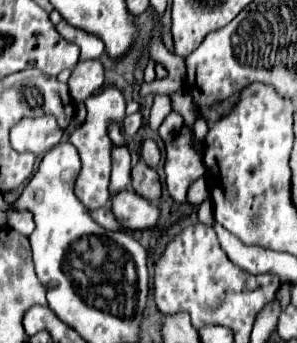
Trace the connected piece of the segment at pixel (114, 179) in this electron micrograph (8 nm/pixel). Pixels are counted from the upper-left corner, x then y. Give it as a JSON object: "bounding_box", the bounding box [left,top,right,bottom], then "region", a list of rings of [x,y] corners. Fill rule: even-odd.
{"bounding_box":[109,146,131,196],"region":[[[113,146],[113,172],[109,184],[109,196],[131,188],[131,154],[127,148]]]}

